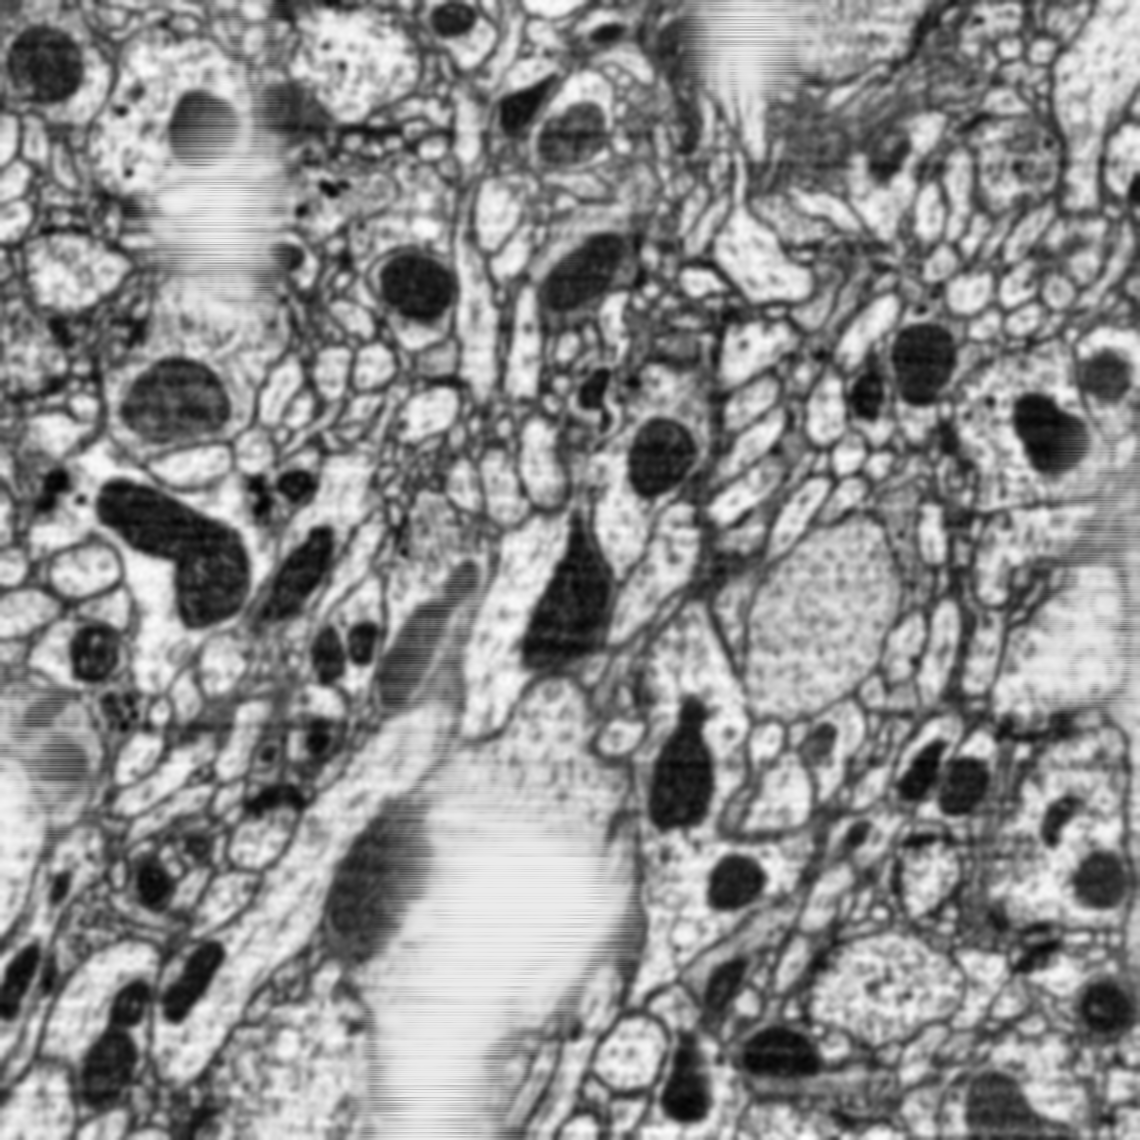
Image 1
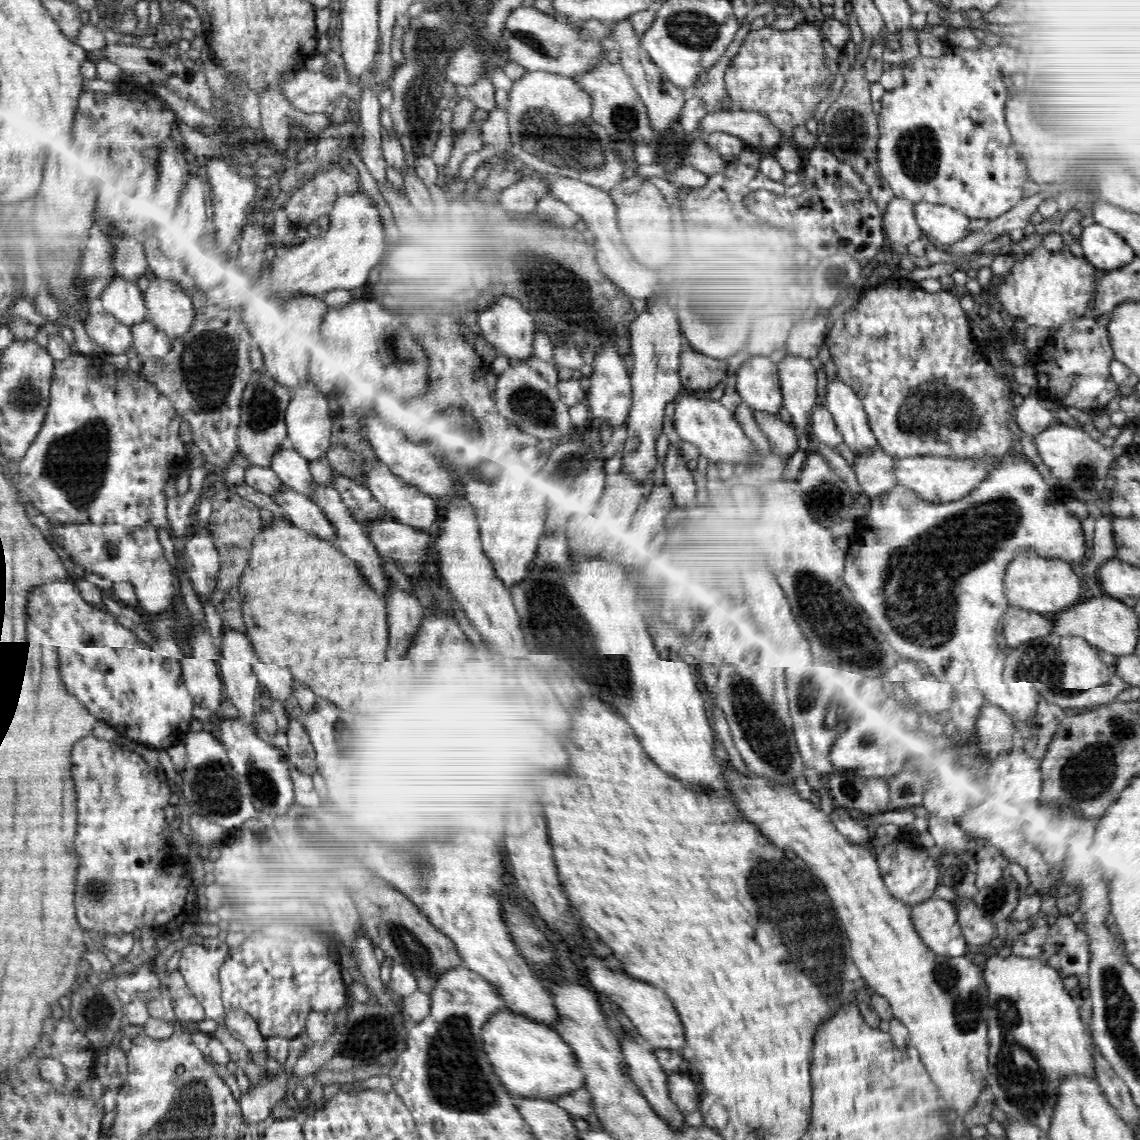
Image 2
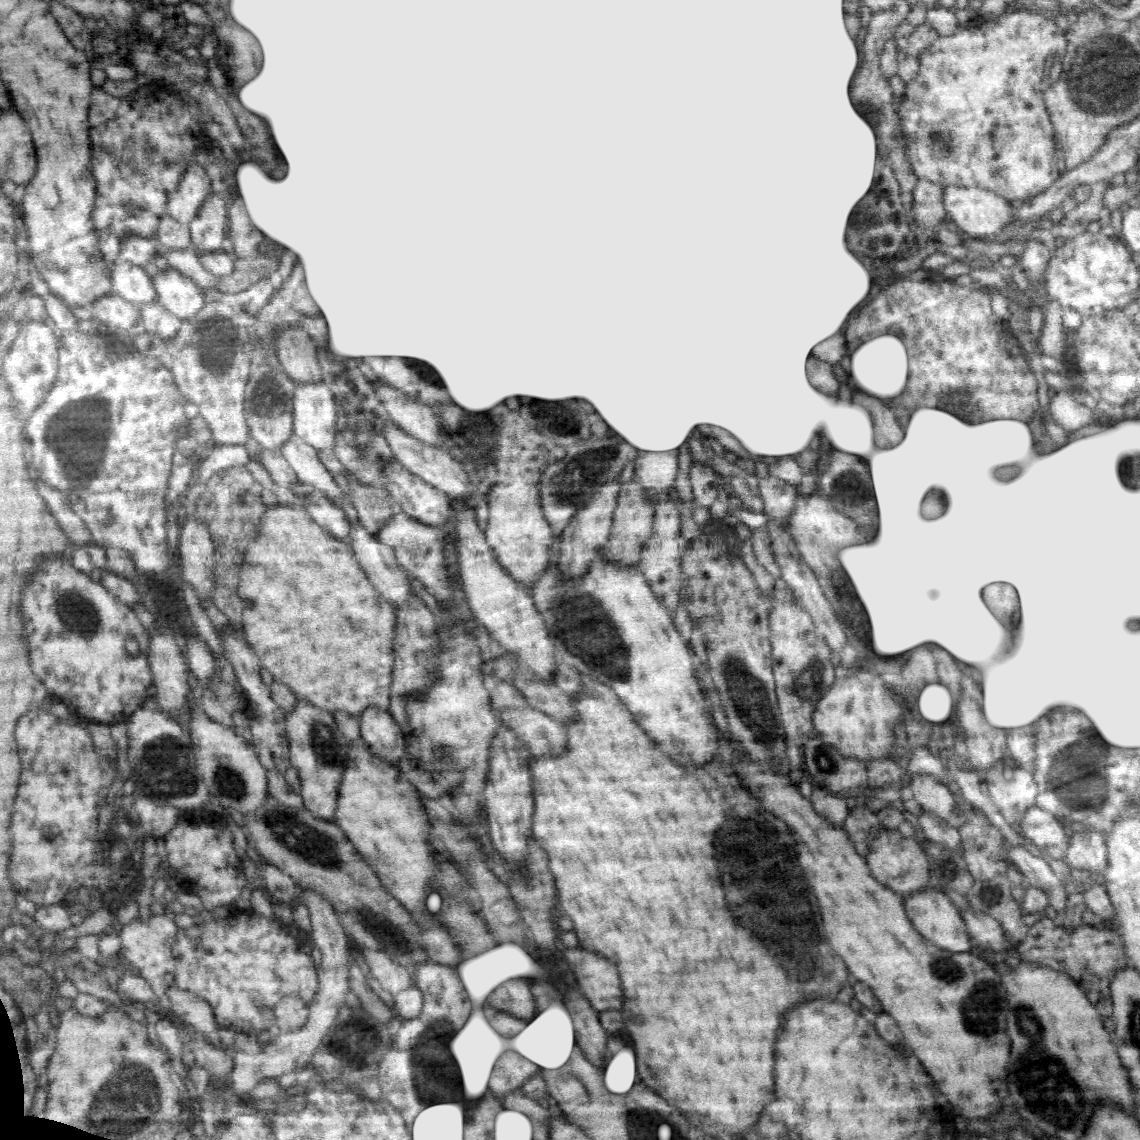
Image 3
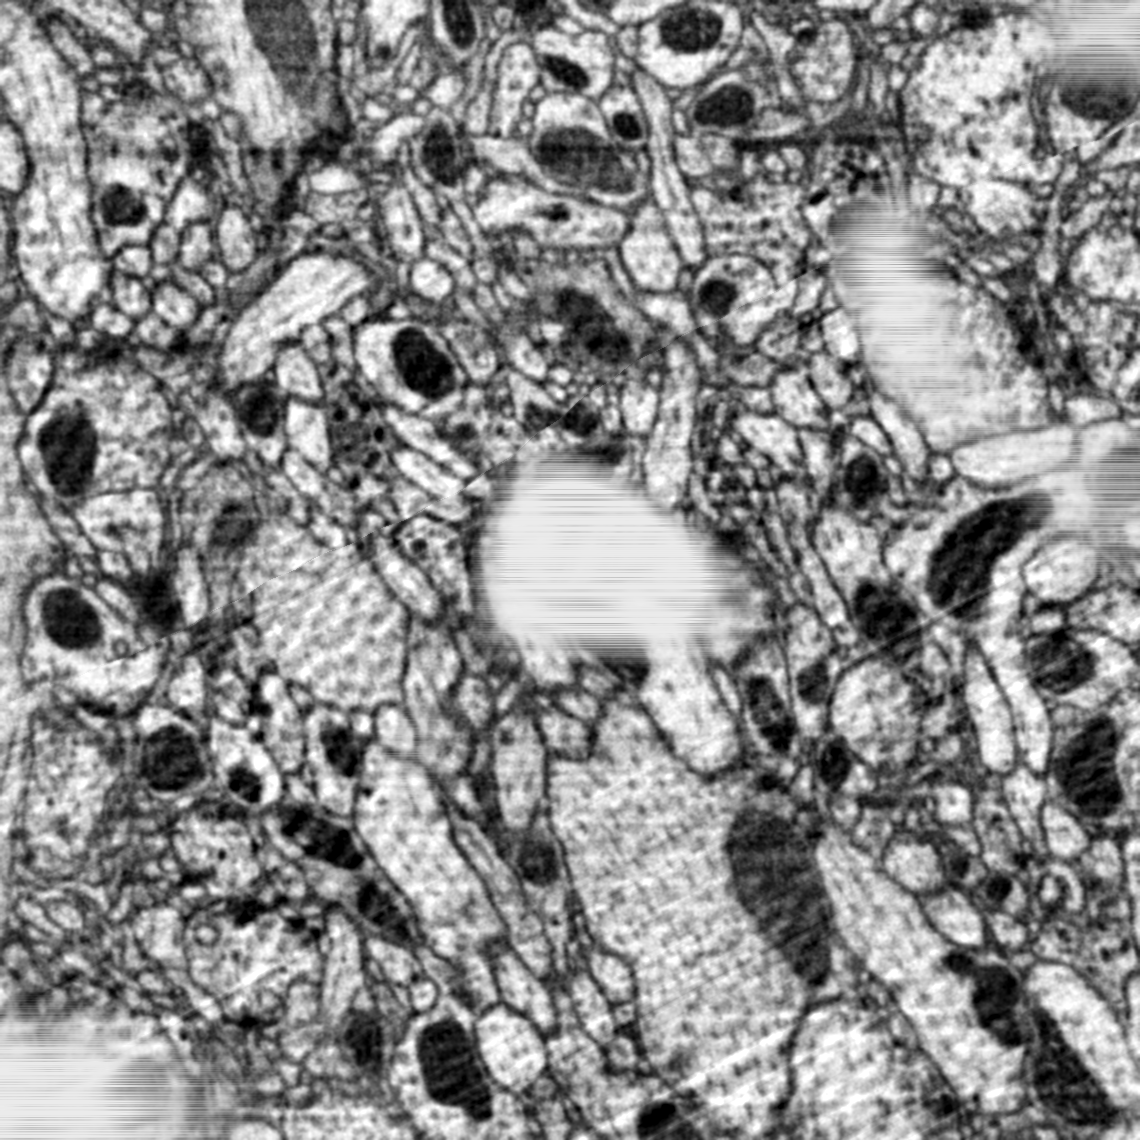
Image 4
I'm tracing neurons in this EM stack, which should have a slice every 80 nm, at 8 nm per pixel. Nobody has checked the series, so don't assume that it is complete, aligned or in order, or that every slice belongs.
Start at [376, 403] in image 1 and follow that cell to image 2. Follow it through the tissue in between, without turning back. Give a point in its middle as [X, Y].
[785, 441]

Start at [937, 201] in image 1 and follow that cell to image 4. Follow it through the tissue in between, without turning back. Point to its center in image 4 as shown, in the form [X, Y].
[196, 251]

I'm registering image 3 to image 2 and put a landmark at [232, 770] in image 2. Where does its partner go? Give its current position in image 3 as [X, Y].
[189, 754]

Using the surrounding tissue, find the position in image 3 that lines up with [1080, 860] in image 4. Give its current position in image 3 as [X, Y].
[1070, 866]

